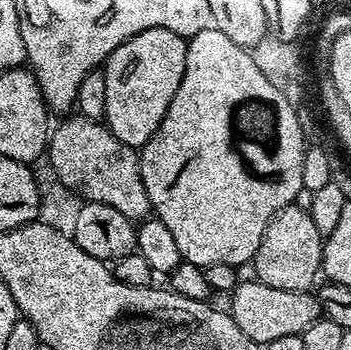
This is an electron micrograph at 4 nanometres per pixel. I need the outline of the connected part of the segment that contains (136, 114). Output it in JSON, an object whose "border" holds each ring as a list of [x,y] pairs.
{"border":[[[156,27],[135,33],[135,37],[123,41],[105,60],[107,109],[103,122],[123,145],[140,149],[157,132],[171,105],[171,97],[175,97],[175,89],[179,89],[183,81],[188,48],[186,36]]]}

